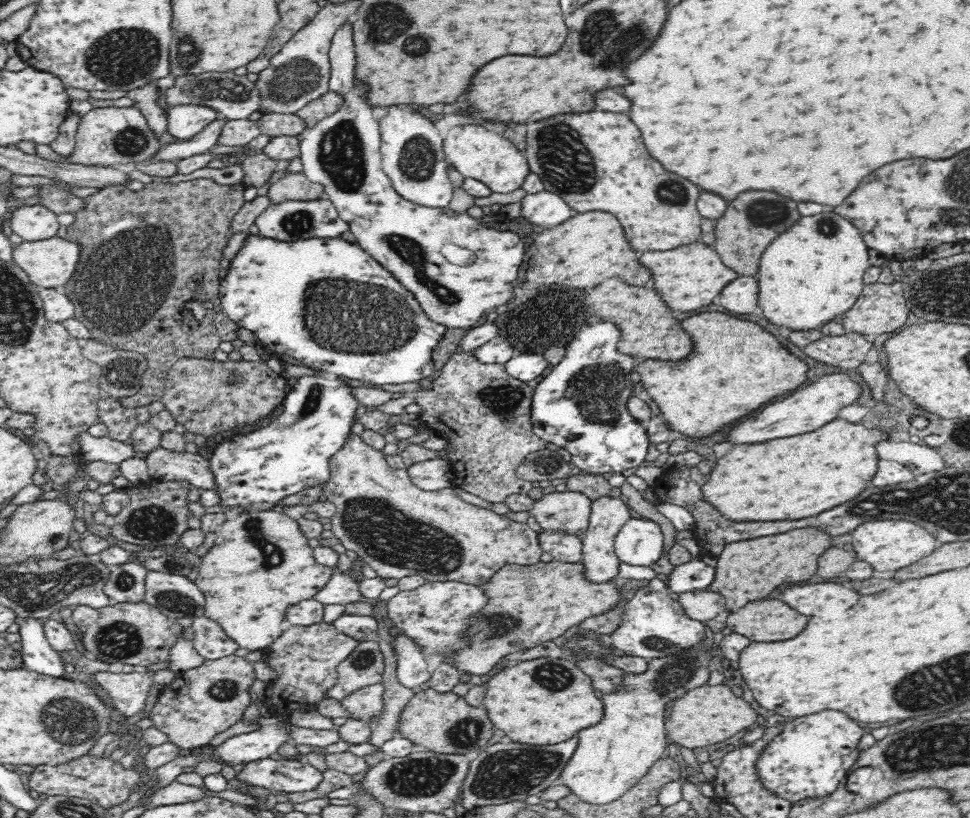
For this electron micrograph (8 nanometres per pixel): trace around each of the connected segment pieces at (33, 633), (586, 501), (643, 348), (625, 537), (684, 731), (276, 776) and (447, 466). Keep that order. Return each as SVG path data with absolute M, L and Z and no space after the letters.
M20 617L15 622L20 623L21 655L25 669L54 678L64 678L67 674L66 662L46 640L43 624L38 619Z
M564 491L552 492L545 494L540 500L534 501L533 508L530 510L540 528L547 534L570 534L571 536L578 536L580 540L586 534L589 528L590 514L592 508L592 501L587 494L583 492Z
M610 278L598 286L598 298L586 298L586 312L592 312L586 325L612 323L620 330L618 352L622 354L636 358L680 360L694 350L692 338L680 328L680 322L672 316L672 312L666 308L656 290L632 288L624 284L620 278Z
M630 518L615 538L615 553L624 564L652 566L663 555L663 533L652 520Z
M723 682L693 688L674 701L670 718L665 728L673 740L686 748L711 746L717 742L728 740L740 730L752 726L758 719L758 713L743 697L736 696L731 687Z
M260 759L247 763L234 779L247 787L266 788L282 794L317 789L323 773L306 761Z
M440 458L418 462L407 468L412 482L422 490L442 490L456 485L453 465Z

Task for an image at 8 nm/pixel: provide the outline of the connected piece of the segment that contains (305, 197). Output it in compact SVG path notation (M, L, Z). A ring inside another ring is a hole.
M288 171L282 180L270 184L267 196L270 204L284 201L308 202L325 198L321 184L310 182L303 173L292 174Z

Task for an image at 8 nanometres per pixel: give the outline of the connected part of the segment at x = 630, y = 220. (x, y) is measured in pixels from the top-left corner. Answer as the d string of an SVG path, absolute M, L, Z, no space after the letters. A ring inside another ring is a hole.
M584 112L554 116L542 122L526 124L527 145L525 148L529 169L536 174L548 192L561 196L571 209L579 213L594 210L612 212L636 252L648 250L672 250L699 242L701 237L701 216L696 210L700 190L672 172L666 172L644 148L642 136L634 122L626 114L616 112Z

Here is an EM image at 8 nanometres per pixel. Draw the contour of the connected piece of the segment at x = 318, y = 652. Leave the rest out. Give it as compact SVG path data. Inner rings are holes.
M333 623L292 625L263 650L264 662L276 674L276 678L266 684L263 702L281 722L285 722L294 711L317 710L320 702L332 699L328 691L337 684L338 666L352 654L358 643L356 639L338 632Z

